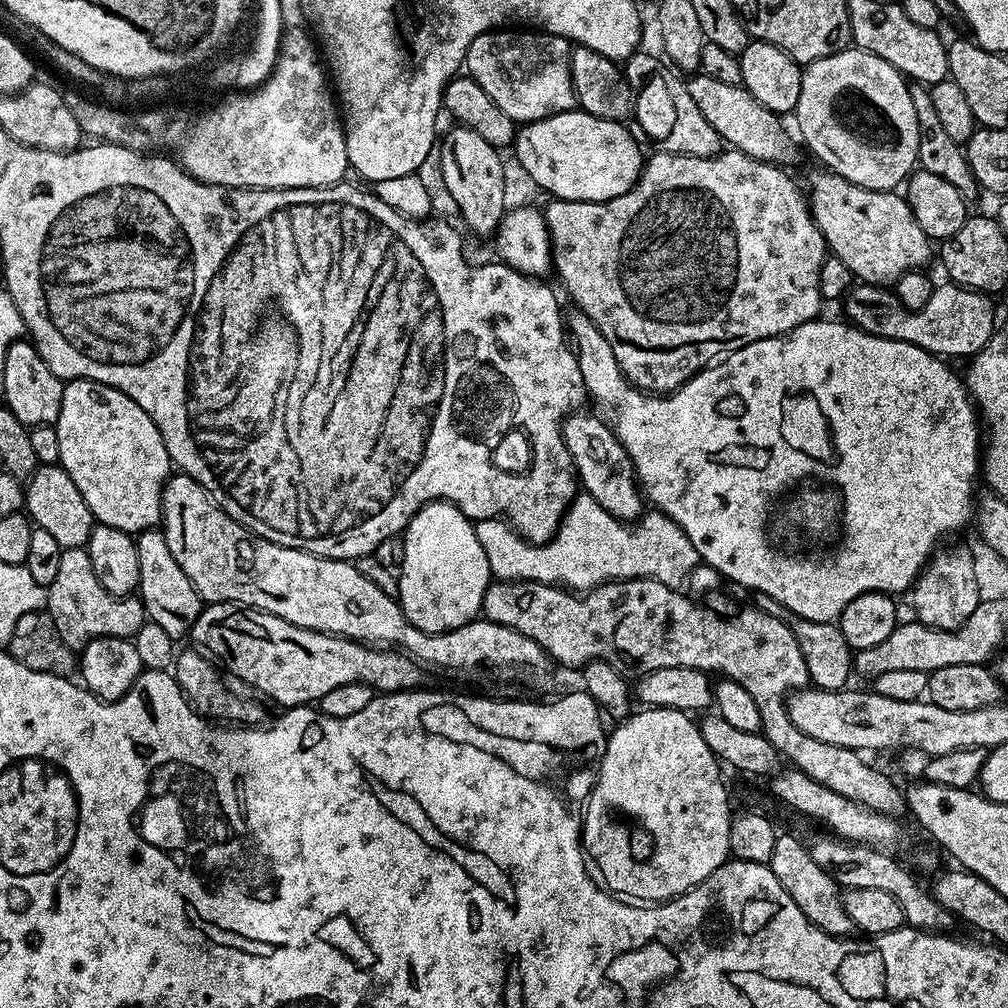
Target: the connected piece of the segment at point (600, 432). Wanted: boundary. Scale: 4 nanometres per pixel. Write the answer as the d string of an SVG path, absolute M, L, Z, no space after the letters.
M576 410L565 416L560 433L566 450L572 455L572 467L578 477L579 487L616 521L639 521L645 511L646 500L638 483L636 466L615 431L609 425L607 428L598 417L587 416L584 410Z

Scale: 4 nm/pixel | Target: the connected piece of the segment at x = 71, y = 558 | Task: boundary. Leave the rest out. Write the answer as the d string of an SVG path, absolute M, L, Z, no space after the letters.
M87 547L65 548L58 575L46 586L46 611L54 618L62 642L74 650L82 650L94 638L114 636L123 640L135 637L136 631L146 623L144 604L135 595L115 596L98 582L94 566L90 566Z

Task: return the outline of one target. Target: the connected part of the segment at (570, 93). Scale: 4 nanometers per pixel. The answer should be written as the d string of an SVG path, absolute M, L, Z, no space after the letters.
M504 30L478 34L470 42L466 57L467 75L490 96L490 101L520 126L573 111L577 98L572 84L569 41L540 30L500 31Z

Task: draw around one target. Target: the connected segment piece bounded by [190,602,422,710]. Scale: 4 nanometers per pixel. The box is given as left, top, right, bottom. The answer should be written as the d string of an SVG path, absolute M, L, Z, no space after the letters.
M208 604L194 622L190 636L242 683L257 688L284 710L315 705L330 690L346 686L346 682L368 684L380 694L407 692L422 684L421 665L403 651L299 628L274 614L242 604Z

